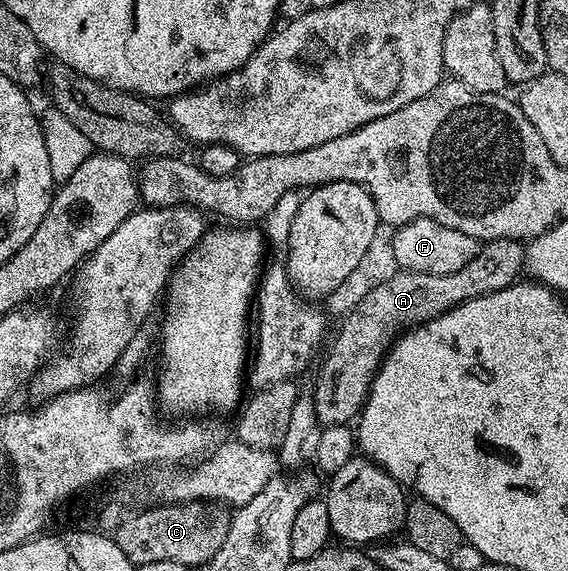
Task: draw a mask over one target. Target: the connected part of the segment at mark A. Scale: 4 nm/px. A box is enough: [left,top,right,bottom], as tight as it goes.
[310,238,525,427]

